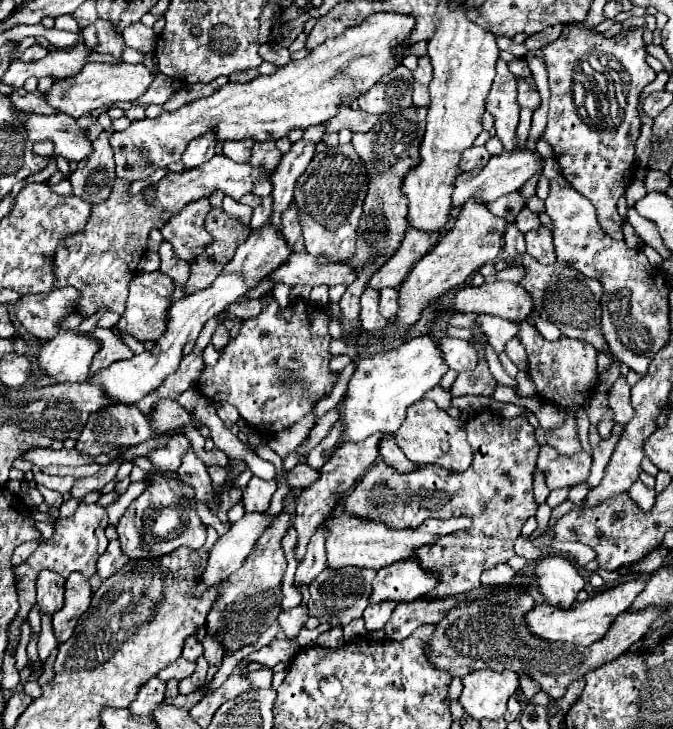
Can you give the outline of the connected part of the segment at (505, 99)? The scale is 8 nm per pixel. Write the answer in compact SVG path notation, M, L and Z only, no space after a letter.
M496 61L496 77L486 99L486 111L494 117L494 131L502 139L504 149L512 151L516 143L516 125L520 107L516 107L516 77L508 71L506 61Z

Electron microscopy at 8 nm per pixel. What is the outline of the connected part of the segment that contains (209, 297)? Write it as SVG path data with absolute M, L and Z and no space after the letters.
M218 275L214 279L214 283L208 289L196 291L188 297L182 297L180 301L172 303L168 315L168 331L164 333L164 337L160 337L156 341L156 347L152 351L144 351L140 355L134 355L132 359L122 359L112 363L106 369L100 369L96 375L86 377L88 383L96 383L104 389L104 395L110 397L116 403L138 403L140 399L144 399L148 393L152 393L170 373L176 371L180 359L182 359L182 349L188 341L196 339L198 333L202 331L204 323L214 317L216 313L224 311L228 305L236 303L238 297L242 297L248 291L248 287L244 287L244 283L240 283L238 277L232 275Z

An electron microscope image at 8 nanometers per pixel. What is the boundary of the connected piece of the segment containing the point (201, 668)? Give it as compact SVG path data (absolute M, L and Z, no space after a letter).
M200 657L200 659L196 661L196 671L194 671L190 677L186 677L186 679L180 681L180 693L182 693L182 695L188 695L188 693L196 691L196 689L204 683L206 671L208 671L208 663L206 663L204 657Z

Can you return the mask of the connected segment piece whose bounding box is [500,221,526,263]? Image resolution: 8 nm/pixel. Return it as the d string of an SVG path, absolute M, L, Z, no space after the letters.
M510 221L508 227L506 227L506 235L504 235L504 253L500 255L500 259L504 259L506 263L508 261L514 261L514 257L518 253L522 253L526 247L524 247L524 235L518 231L516 227L516 221Z

